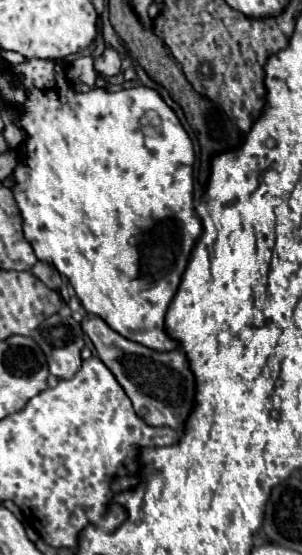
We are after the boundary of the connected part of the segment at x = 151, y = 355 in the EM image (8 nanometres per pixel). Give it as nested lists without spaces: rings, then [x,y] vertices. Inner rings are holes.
[[[86,316],[82,328],[94,342],[100,360],[110,368],[120,386],[126,390],[136,414],[152,426],[170,426],[174,430],[182,430],[184,420],[188,418],[194,404],[194,376],[188,368],[184,352],[150,350],[138,342],[120,336],[96,316]]]

